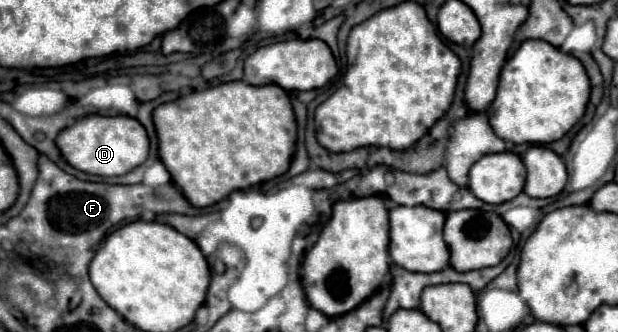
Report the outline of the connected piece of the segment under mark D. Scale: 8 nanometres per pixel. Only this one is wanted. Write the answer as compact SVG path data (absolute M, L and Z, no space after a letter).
M86 115L78 119L74 125L60 131L56 145L60 147L66 161L90 175L124 175L132 171L134 167L142 165L148 157L150 139L146 129L138 119L132 119L128 115L116 115L116 117L102 117L102 115Z

